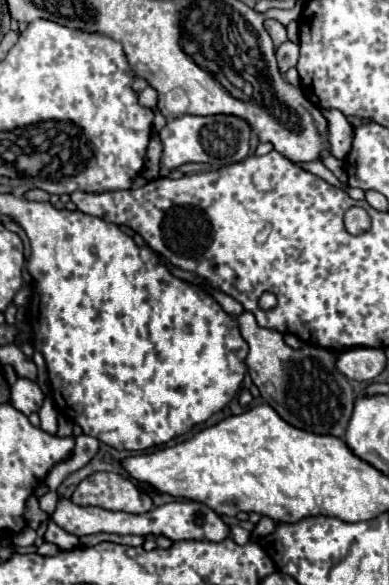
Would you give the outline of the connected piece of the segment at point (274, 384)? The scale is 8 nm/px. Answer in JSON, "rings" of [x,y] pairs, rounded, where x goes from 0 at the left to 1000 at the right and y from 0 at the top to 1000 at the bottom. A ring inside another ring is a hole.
{"rings":[[[625,533],[609,550],[640,588],[635,632],[681,687],[758,732],[882,749],[907,708],[913,674],[897,650],[861,629],[861,605],[820,591],[758,598],[733,588],[722,568],[671,561],[645,533]]]}

